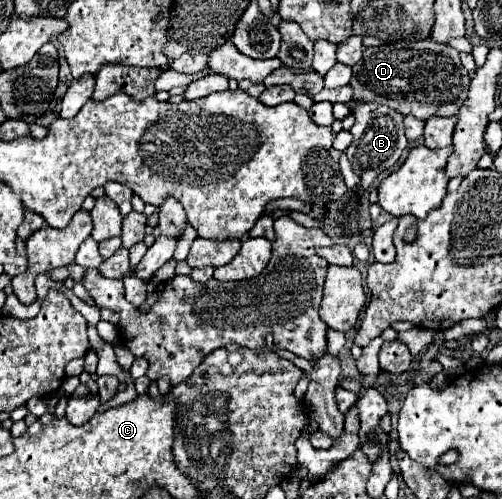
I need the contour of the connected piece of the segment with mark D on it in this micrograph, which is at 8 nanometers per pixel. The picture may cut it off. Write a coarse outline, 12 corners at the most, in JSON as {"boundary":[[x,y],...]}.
{"boundary":[[433,40],[367,48],[353,102],[455,116],[459,52]]}

